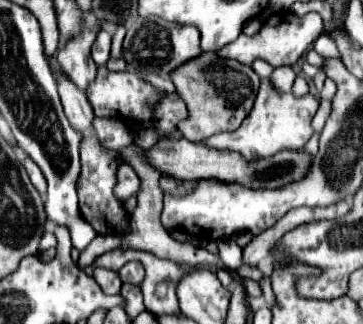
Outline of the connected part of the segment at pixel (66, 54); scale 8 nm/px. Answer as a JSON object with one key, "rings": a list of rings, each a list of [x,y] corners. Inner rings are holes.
{"rings":[[[83,26],[81,34],[71,38],[69,42],[65,42],[61,46],[61,50],[57,52],[57,56],[53,58],[57,64],[57,70],[63,76],[69,76],[69,80],[73,80],[73,84],[77,84],[77,88],[81,88],[81,92],[85,92],[85,88],[89,88],[89,84],[93,82],[93,76],[97,72],[97,66],[89,54],[91,44],[95,40],[99,26]]]}

